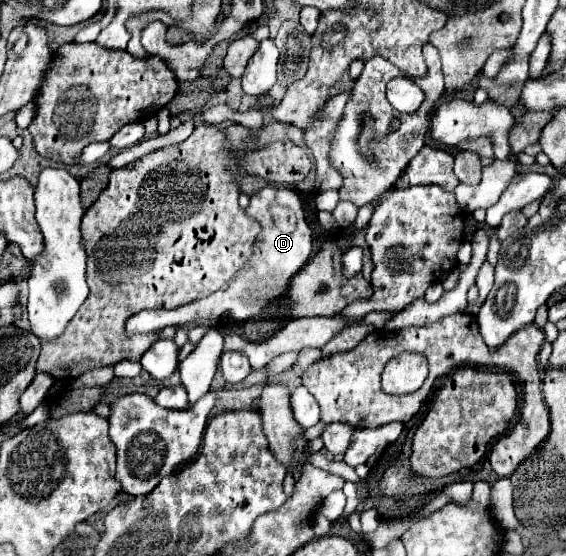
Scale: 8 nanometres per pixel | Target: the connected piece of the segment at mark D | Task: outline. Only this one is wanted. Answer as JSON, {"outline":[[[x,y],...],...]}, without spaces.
{"outline":[[[266,186],[250,198],[250,206],[246,208],[246,212],[250,216],[254,216],[262,226],[262,232],[254,244],[254,256],[250,258],[250,262],[242,270],[238,270],[236,276],[228,284],[224,284],[218,292],[214,292],[206,298],[194,300],[176,310],[138,312],[136,316],[132,316],[126,322],[128,334],[154,332],[154,330],[162,330],[164,326],[186,324],[186,322],[194,322],[198,318],[216,320],[224,314],[230,314],[230,318],[236,324],[244,324],[248,320],[254,320],[262,312],[262,308],[266,308],[268,304],[272,304],[274,300],[282,298],[288,292],[288,284],[290,284],[292,276],[296,276],[296,272],[300,272],[300,268],[308,262],[308,258],[312,254],[312,244],[314,244],[314,230],[310,228],[310,224],[306,220],[304,200],[294,190]]]}

